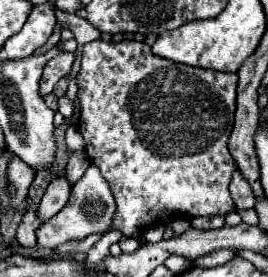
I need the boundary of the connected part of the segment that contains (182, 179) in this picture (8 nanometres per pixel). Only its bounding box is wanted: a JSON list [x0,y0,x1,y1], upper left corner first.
[77,40,237,238]

